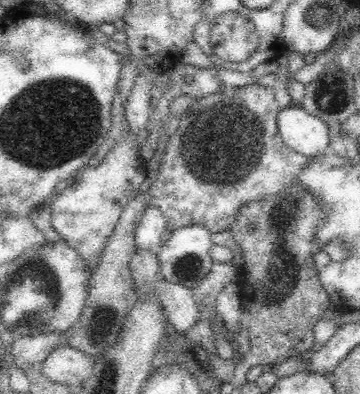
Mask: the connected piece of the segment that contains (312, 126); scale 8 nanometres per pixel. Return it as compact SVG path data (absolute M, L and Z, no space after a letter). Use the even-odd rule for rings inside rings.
M293 103L278 115L278 130L288 147L306 157L325 153L330 143L326 123Z

